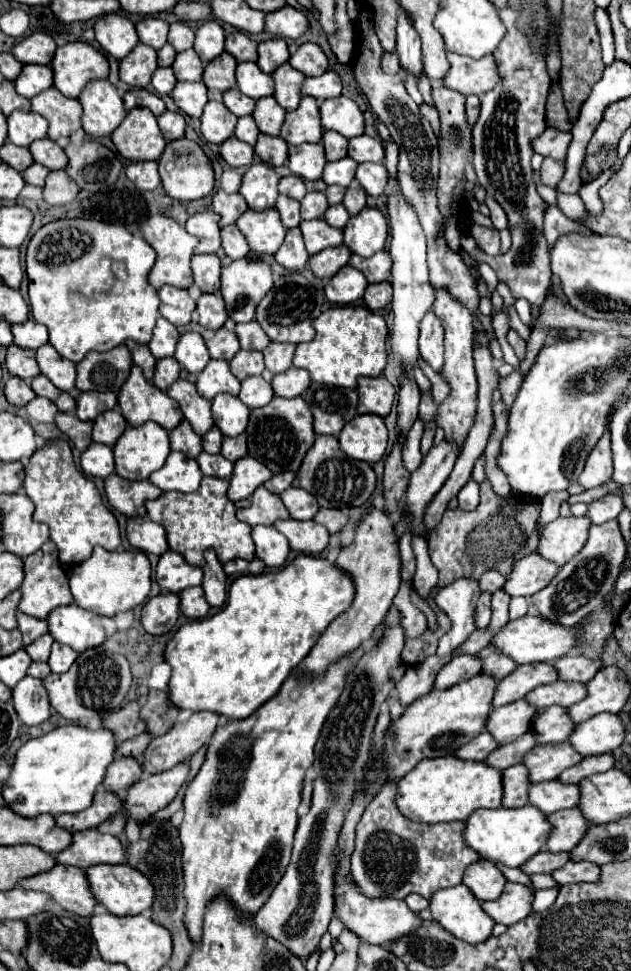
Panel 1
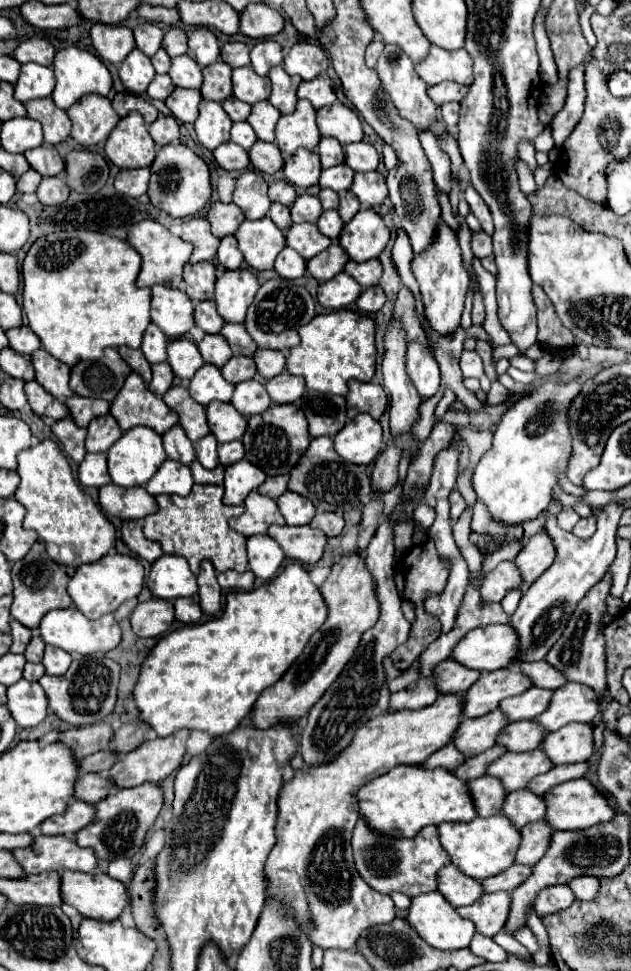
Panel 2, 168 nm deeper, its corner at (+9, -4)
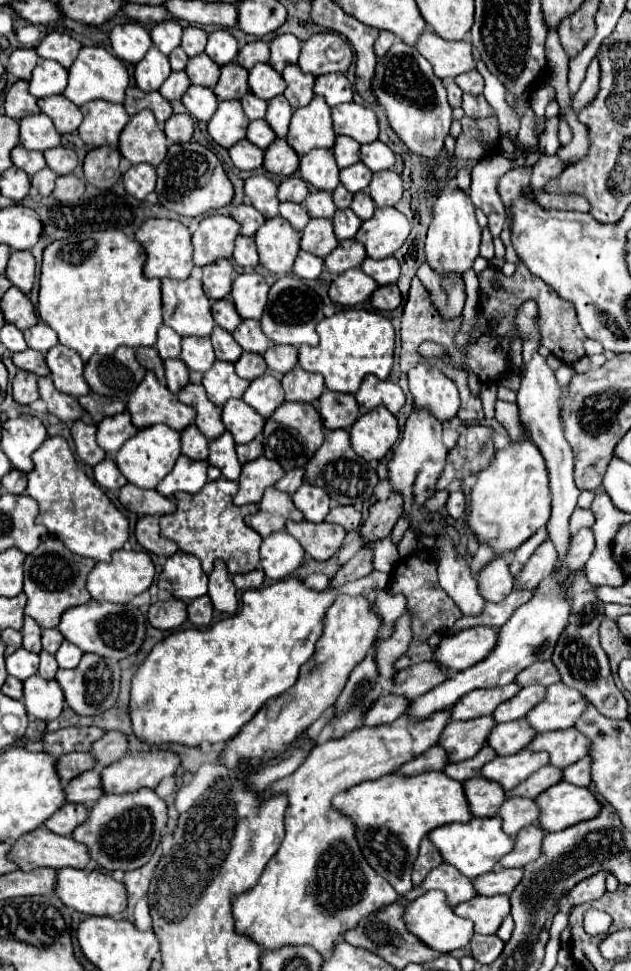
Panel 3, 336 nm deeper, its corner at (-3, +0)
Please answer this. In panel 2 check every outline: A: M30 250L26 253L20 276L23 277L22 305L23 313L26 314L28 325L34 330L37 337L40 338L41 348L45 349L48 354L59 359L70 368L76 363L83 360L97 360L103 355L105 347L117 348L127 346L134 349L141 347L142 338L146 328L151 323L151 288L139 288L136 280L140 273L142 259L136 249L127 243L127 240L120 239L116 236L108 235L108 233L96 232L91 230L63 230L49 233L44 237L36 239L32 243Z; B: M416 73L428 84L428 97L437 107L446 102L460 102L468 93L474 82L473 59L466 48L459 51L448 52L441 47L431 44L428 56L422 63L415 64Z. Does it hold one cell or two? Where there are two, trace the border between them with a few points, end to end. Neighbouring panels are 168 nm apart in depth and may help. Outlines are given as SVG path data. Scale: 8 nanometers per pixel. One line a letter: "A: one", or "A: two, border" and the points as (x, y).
A: one
B: two, border (429, 86), (440, 82), (452, 81), (468, 87)

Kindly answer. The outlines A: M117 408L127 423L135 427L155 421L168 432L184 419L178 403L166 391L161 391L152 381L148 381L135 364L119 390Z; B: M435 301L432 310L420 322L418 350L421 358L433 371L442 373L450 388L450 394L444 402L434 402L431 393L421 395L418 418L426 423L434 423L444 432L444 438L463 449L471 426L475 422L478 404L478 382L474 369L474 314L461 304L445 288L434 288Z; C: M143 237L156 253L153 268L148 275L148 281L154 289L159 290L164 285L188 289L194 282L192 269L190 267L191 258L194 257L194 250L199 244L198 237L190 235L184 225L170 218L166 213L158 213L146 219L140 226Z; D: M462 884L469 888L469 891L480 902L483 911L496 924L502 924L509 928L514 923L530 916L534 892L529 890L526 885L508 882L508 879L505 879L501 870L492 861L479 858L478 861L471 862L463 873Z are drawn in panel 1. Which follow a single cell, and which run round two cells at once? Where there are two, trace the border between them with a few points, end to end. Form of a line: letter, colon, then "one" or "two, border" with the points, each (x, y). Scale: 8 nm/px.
A: one
B: two, border (432, 310), (431, 312), (438, 319), (443, 329), (442, 372)
C: one
D: two, border (508, 882), (502, 888), (499, 896), (492, 900), (480, 902)

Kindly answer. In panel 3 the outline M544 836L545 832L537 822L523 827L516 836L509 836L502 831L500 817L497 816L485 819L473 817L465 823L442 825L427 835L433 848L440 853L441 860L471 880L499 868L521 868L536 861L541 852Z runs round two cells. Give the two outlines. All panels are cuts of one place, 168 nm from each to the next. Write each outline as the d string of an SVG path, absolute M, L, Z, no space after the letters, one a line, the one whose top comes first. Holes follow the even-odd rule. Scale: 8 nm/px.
M473 817L465 823L450 823L433 829L428 835L433 848L441 855L441 860L452 865L464 877L474 880L479 875L497 870L497 863L506 854L510 853L515 842L515 836L509 836L502 831L500 817L480 819Z
M537 822L523 827L515 836L510 853L503 856L497 863L497 868L521 868L536 861L541 852L545 832Z

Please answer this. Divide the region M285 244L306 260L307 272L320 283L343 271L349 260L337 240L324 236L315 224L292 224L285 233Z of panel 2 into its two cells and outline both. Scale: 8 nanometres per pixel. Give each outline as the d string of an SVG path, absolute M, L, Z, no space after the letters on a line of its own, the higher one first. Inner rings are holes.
M292 224L285 233L285 244L295 249L303 259L312 258L333 243L315 224Z
M333 240L326 250L306 260L306 269L311 277L321 283L343 271L348 260L348 254L338 245L337 240Z

